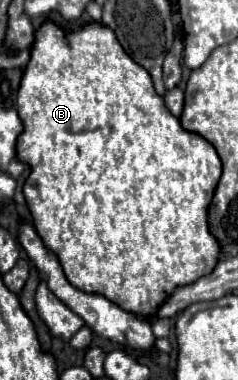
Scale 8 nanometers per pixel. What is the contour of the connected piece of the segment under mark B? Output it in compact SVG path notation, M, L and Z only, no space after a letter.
M49 21L43 23L41 29L37 29L31 59L25 67L25 73L17 91L17 111L25 127L17 141L17 155L19 155L19 161L29 163L31 167L31 175L23 187L23 193L25 193L29 211L33 215L35 231L43 239L45 247L59 257L59 263L71 285L75 285L77 289L85 293L99 293L111 303L119 305L123 311L149 319L149 315L153 315L153 311L157 311L157 307L161 307L161 303L165 303L165 299L177 287L183 287L185 283L195 283L199 277L209 275L209 271L213 271L213 267L217 265L221 257L221 247L209 231L207 209L211 205L215 187L221 177L221 159L207 139L203 139L197 133L185 131L181 127L179 119L173 117L171 111L165 107L163 97L155 93L151 75L123 51L123 47L117 43L109 27L101 23L89 23L81 27L79 31L65 33L55 23L49 23Z

